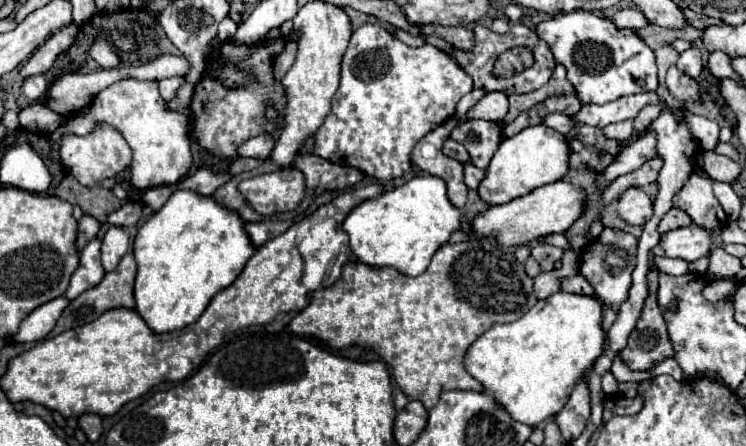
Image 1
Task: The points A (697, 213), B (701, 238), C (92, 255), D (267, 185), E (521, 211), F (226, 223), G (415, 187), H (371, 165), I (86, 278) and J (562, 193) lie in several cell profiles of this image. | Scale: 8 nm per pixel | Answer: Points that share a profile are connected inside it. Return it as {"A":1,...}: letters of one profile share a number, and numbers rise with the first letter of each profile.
{"A":1,"B":2,"C":3,"D":4,"E":5,"F":6,"G":7,"H":8,"I":3,"J":5}

